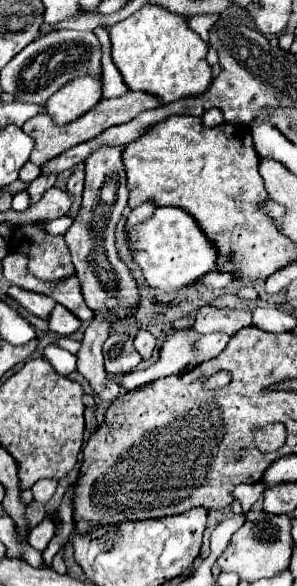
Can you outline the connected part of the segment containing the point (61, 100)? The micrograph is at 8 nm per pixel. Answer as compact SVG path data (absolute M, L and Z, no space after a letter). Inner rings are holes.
M79 77L77 81L69 81L69 85L63 85L47 101L47 111L59 125L63 125L93 109L93 105L101 101L101 93L101 81L97 81L97 77Z

